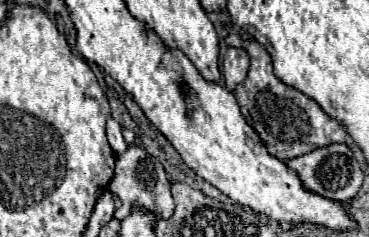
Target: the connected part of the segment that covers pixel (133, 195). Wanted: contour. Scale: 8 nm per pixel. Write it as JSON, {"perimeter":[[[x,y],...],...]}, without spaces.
{"perimeter":[[[128,146],[128,150],[116,158],[116,172],[110,182],[110,192],[116,194],[122,200],[122,206],[114,212],[116,220],[124,220],[126,216],[132,214],[134,206],[146,212],[154,212],[154,218],[164,218],[170,220],[174,214],[174,198],[170,192],[170,180],[162,168],[162,164],[150,156],[144,148],[140,146]]]}

